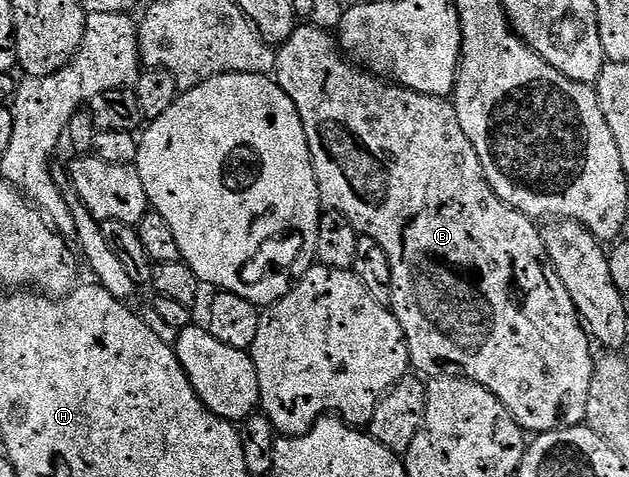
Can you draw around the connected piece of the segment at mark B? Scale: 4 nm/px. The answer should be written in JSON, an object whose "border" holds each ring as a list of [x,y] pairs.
{"border":[[[312,23],[298,24],[293,34],[286,41],[280,42],[275,53],[275,80],[277,86],[295,105],[295,111],[303,123],[309,148],[309,161],[313,164],[314,177],[317,180],[317,196],[320,204],[330,205],[328,208],[338,218],[344,219],[352,230],[360,236],[373,239],[389,261],[387,285],[391,292],[388,294],[387,301],[391,306],[391,311],[397,316],[397,322],[401,325],[405,336],[408,364],[410,366],[413,364],[419,372],[426,373],[426,378],[429,379],[466,377],[467,380],[474,381],[476,385],[482,385],[484,389],[491,391],[491,395],[495,395],[495,399],[499,399],[499,403],[503,403],[503,407],[526,434],[536,435],[558,428],[557,416],[561,413],[561,404],[564,403],[565,396],[576,387],[577,380],[584,373],[584,377],[586,376],[590,368],[589,345],[591,346],[591,341],[585,330],[581,328],[577,314],[572,312],[570,306],[562,300],[551,280],[550,270],[543,260],[538,226],[533,226],[536,224],[530,218],[524,217],[522,213],[515,211],[507,203],[503,203],[491,191],[485,177],[481,174],[481,164],[467,135],[463,135],[463,131],[457,126],[452,104],[444,97],[432,97],[419,91],[402,89],[400,85],[374,77],[372,73],[366,73],[364,69],[346,60],[336,40],[326,30],[319,29]]]}

